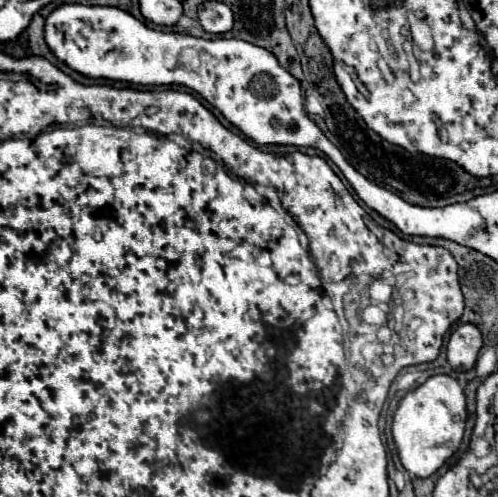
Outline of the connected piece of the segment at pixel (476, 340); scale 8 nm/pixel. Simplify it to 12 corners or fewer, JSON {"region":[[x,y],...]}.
{"region":[[460,324],[448,340],[448,364],[470,370],[482,348],[474,324]]}

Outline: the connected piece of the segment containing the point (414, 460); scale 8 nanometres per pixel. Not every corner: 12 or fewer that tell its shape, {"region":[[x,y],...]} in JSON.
{"region":[[430,376],[394,414],[402,466],[432,476],[460,446],[466,396]]}

